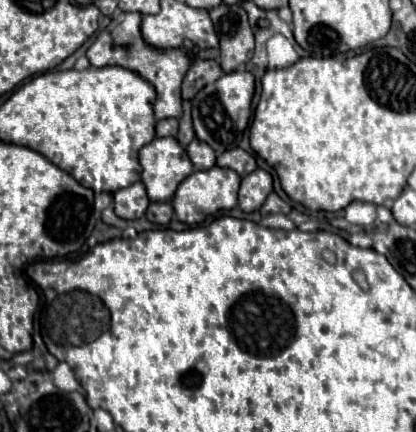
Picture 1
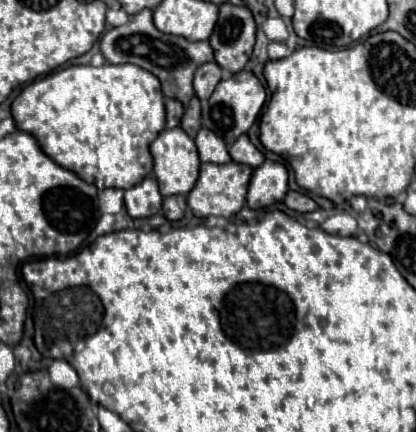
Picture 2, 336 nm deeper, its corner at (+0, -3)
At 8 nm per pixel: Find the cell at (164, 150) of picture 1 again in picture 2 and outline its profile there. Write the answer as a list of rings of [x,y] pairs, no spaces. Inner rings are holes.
[[[162,130],[150,144],[154,158],[154,176],[162,196],[186,196],[198,178],[198,150],[194,140],[182,130]]]

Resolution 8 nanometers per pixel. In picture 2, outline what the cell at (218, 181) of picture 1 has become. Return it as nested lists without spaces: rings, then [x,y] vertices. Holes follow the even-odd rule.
[[[228,162],[228,164],[202,164],[200,166],[200,176],[198,176],[194,188],[190,190],[190,194],[186,196],[188,208],[198,218],[208,218],[208,216],[230,218],[230,216],[238,214],[240,208],[246,202],[246,190],[248,190],[250,176],[252,176],[252,168],[244,166],[244,164],[236,164],[236,162]]]

